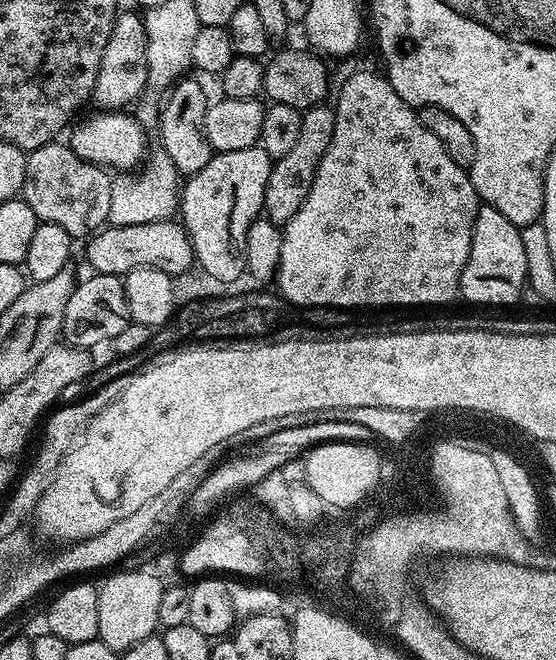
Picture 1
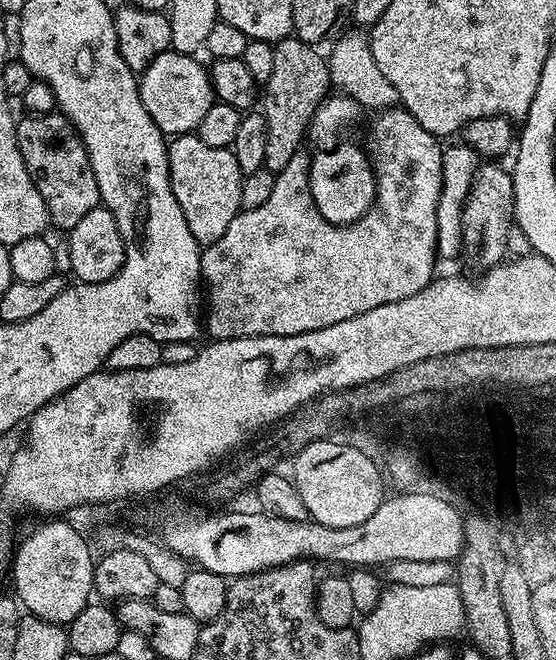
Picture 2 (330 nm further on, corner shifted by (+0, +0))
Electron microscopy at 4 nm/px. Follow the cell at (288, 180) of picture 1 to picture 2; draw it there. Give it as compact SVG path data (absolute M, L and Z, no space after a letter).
M295 38L275 41L274 70L270 73L268 81L262 86L262 104L264 100L262 111L266 118L266 158L264 159L264 167L270 169L271 172L281 172L290 163L290 158L294 158L294 154L302 151L303 144L300 143L305 143L314 114L321 102L330 95L332 79L328 73L328 61L323 55L319 56L316 51L317 49L313 45Z

